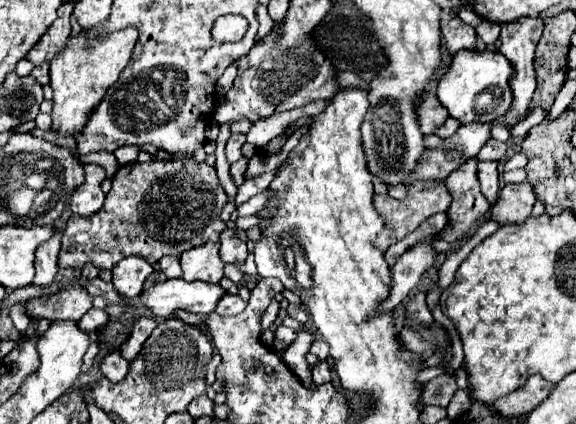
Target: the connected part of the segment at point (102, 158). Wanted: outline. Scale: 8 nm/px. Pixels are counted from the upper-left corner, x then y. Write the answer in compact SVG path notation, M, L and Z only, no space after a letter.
M98 152L98 154L84 154L84 156L78 156L78 160L82 164L98 164L106 170L106 176L112 178L118 170L118 162L116 162L116 156L110 154L110 152Z

